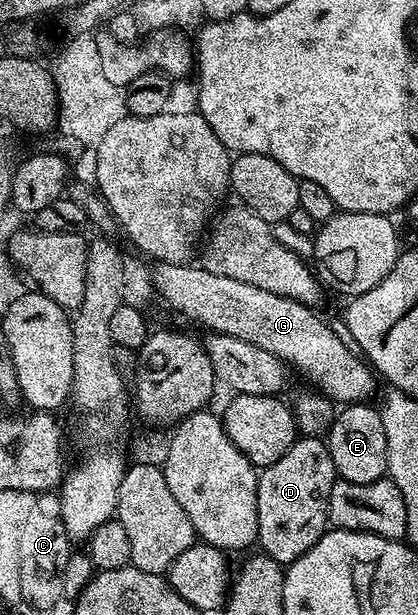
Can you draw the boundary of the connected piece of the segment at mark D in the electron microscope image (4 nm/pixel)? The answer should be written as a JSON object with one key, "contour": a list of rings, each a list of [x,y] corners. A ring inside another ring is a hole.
{"contour":[[[300,436],[274,462],[266,469],[259,473],[256,485],[258,486],[258,534],[256,539],[263,555],[269,556],[271,560],[277,560],[281,566],[293,564],[310,546],[314,546],[324,537],[328,523],[328,503],[330,502],[330,490],[337,482],[336,467],[334,458],[330,458],[330,450],[323,439],[315,436]]]}

